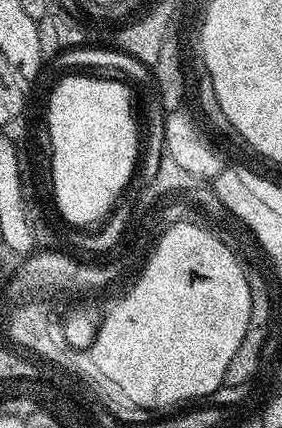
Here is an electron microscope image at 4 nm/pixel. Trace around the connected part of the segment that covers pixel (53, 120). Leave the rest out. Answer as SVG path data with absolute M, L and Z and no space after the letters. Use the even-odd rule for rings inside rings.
M65 74L61 78L49 96L47 119L51 146L57 155L57 205L65 208L65 216L69 216L70 222L77 220L93 226L113 212L122 193L130 187L129 179L133 172L135 176L139 164L139 152L131 145L129 95L127 88L120 88L117 82L90 74Z

